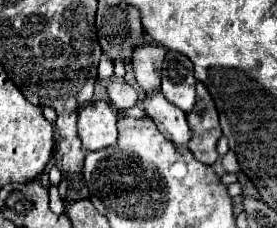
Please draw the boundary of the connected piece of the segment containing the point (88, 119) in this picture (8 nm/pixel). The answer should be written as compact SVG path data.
M90 102L78 114L78 136L90 152L116 144L116 112L108 102Z

